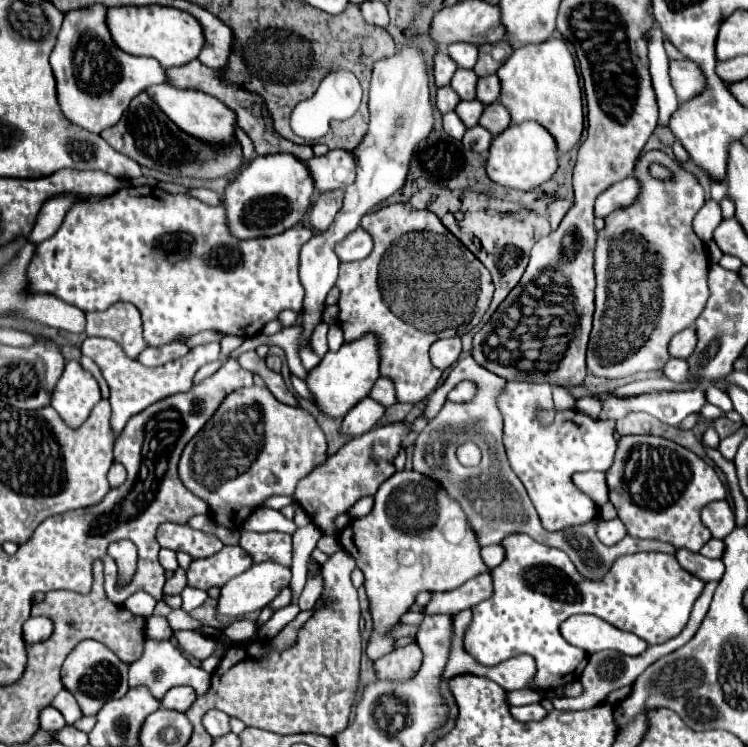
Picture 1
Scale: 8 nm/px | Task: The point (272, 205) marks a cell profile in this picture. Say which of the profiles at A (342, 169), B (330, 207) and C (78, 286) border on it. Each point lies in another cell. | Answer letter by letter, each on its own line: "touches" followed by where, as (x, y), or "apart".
A: touches (311, 176)
B: touches (311, 204)
C: touches (254, 237)

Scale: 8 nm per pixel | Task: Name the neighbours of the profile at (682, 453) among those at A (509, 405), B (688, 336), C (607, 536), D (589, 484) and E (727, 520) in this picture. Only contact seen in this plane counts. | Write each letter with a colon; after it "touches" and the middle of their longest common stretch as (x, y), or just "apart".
A: touches (614, 454)
B: apart
C: touches (623, 524)
D: touches (607, 485)
E: touches (701, 518)

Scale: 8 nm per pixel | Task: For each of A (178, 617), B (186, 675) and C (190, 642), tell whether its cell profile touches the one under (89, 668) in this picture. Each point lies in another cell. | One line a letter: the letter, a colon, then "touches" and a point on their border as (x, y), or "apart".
A: apart
B: touches (128, 677)
C: apart

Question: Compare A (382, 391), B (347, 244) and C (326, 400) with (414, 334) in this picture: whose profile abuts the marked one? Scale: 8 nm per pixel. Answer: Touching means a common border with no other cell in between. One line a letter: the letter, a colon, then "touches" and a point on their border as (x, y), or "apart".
A: touches (393, 384)
B: touches (371, 250)
C: touches (379, 346)

